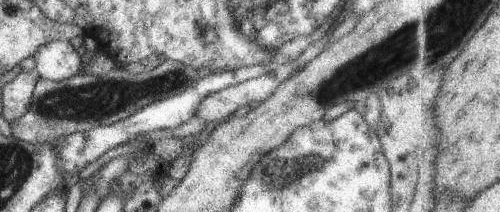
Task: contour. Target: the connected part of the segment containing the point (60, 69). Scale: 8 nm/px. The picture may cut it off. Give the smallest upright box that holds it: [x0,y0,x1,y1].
[33,41,81,81]

